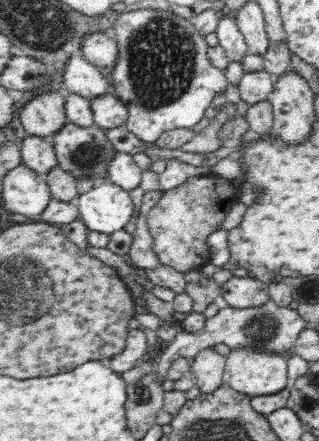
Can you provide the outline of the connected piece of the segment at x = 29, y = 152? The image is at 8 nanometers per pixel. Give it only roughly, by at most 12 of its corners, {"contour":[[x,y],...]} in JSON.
{"contour":[[27,136],[22,161],[46,175],[58,165],[51,140]]}

